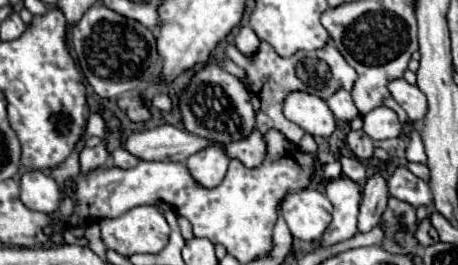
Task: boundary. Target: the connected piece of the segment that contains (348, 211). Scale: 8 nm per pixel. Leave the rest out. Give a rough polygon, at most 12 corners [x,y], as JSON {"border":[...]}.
{"border":[[348,177],[326,185],[332,223],[320,247],[358,233],[360,185]]}

